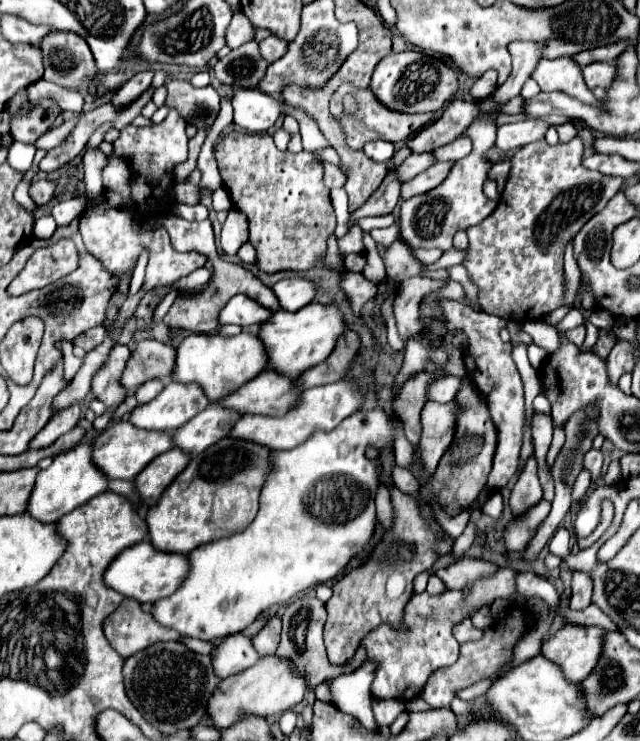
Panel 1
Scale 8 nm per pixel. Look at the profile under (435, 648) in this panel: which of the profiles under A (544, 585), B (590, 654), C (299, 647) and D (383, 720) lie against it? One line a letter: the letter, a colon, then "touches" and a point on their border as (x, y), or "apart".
A: touches (515, 582)
B: apart
C: touches (366, 652)
D: touches (389, 698)

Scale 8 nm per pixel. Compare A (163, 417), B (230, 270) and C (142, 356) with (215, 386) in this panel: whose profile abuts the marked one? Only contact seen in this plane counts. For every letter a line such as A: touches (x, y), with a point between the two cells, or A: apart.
A: touches (194, 385)
B: touches (201, 333)
C: touches (174, 361)

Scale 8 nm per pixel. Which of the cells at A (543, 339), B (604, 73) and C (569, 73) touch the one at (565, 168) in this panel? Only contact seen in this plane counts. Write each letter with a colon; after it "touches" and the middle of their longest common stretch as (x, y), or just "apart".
A: touches (532, 318)
B: apart
C: apart

